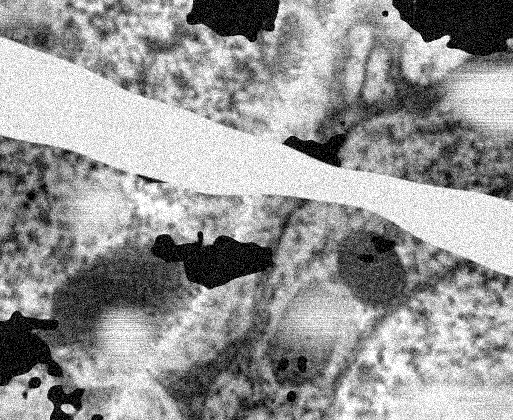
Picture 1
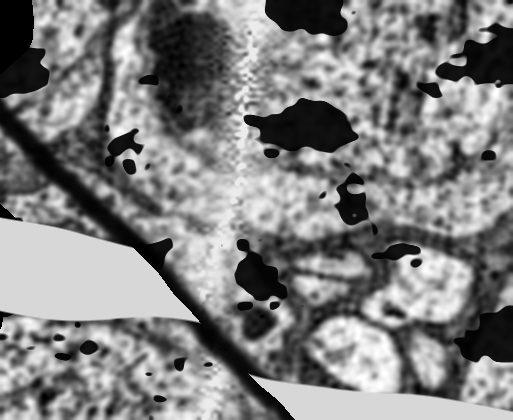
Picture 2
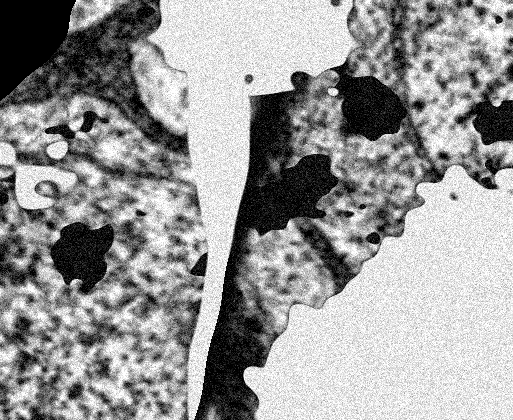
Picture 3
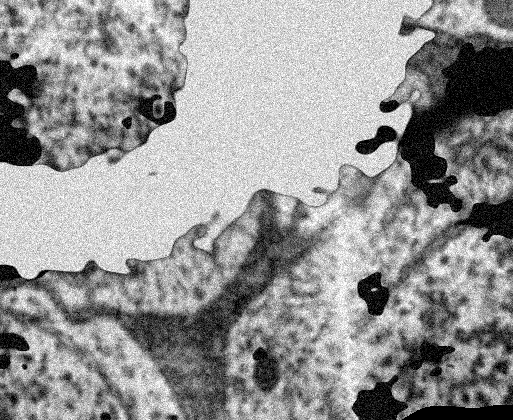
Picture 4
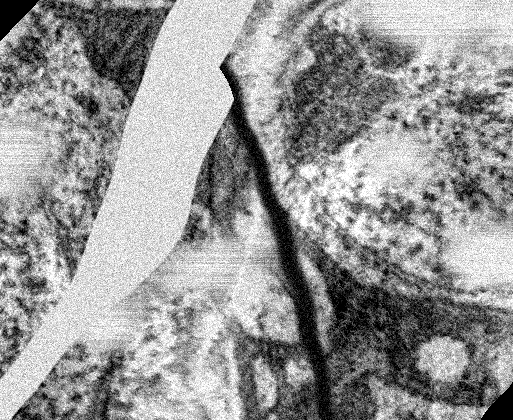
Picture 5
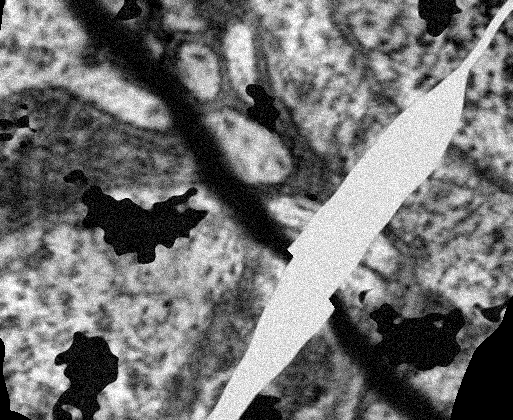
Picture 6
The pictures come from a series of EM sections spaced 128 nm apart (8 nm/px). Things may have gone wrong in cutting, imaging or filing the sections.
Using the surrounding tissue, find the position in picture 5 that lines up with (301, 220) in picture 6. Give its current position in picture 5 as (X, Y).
(224, 196)

